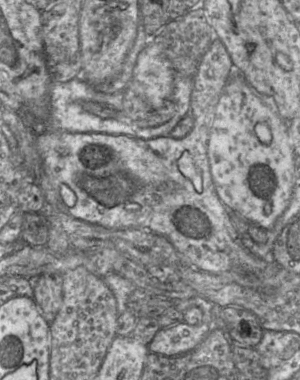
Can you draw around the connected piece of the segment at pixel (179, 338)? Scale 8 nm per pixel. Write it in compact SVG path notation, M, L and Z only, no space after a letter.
M182 322L160 328L147 347L150 352L164 356L181 355L194 349L213 328L212 322L199 326Z

